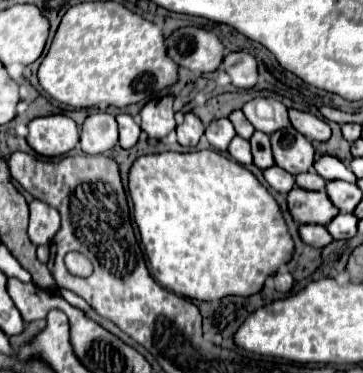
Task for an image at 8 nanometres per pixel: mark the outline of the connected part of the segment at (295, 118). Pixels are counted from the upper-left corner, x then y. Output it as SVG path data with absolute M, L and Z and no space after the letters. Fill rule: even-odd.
M289 108L289 120L291 124L295 126L295 130L299 130L303 136L307 136L309 140L319 140L319 142L325 142L331 138L331 128L325 120L313 116L313 114L307 114L307 112L301 112L301 110L295 110L295 108Z

